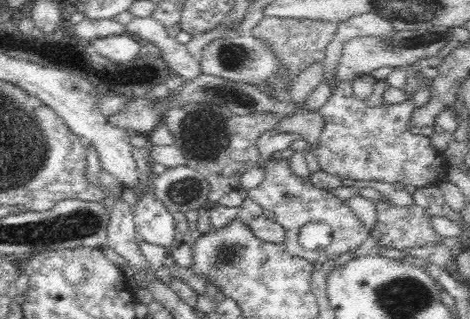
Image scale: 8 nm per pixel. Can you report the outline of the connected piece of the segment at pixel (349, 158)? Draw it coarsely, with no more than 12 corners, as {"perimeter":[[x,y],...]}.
{"perimeter":[[417,76],[402,103],[372,108],[338,85],[318,110],[320,170],[417,188],[450,164],[412,135]]}

